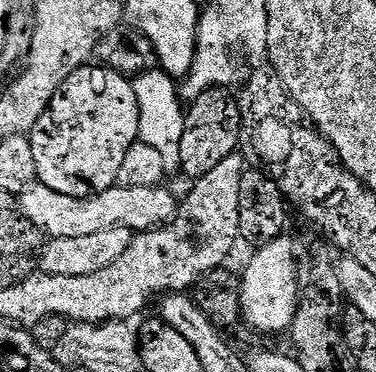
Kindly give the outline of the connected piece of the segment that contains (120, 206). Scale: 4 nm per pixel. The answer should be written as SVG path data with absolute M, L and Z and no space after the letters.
M115 185L93 197L78 198L64 196L43 187L32 187L21 194L18 207L21 216L50 239L81 238L118 228L125 228L131 233L148 232L149 229L167 224L176 216L177 197L160 188L156 185L146 188Z

